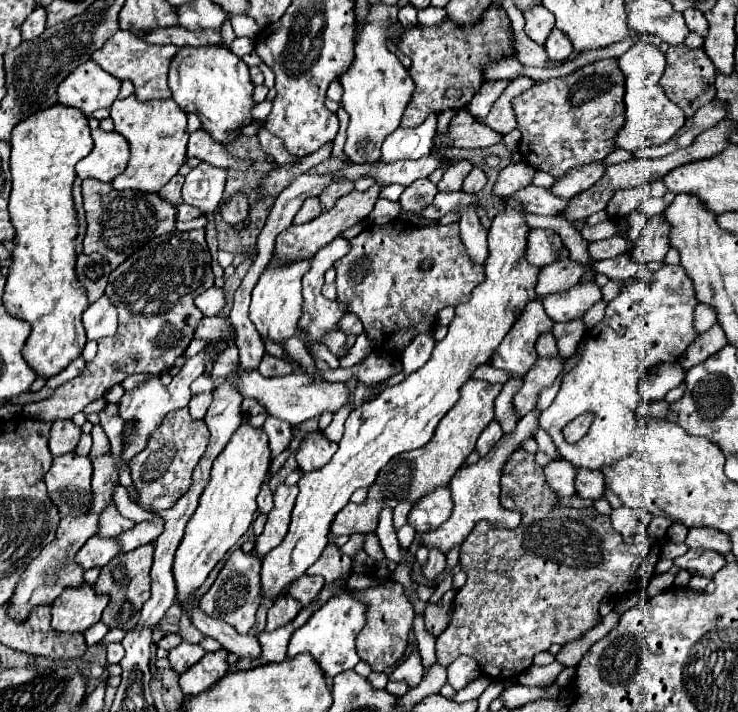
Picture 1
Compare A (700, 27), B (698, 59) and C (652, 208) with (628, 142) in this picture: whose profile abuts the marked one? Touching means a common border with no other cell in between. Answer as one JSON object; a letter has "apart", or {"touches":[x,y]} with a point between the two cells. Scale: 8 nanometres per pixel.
{"A":"apart","B":{"touches":[664,90]},"C":"apart"}

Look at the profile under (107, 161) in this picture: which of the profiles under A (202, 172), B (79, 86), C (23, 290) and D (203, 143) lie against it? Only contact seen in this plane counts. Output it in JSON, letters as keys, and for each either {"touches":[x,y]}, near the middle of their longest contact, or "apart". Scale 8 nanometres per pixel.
{"A":"apart","B":"apart","C":{"touches":[86,154]},"D":"apart"}

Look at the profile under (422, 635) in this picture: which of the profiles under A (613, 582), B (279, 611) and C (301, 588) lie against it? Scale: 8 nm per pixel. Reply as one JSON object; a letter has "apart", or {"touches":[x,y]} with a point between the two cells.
{"A":{"touches":[435,648]},"B":"apart","C":"apart"}

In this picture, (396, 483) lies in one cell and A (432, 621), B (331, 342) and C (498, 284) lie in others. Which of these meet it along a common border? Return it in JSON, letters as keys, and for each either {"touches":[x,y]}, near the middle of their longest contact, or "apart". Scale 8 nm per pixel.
{"A":"apart","B":"apart","C":{"touches":[429,439]}}

